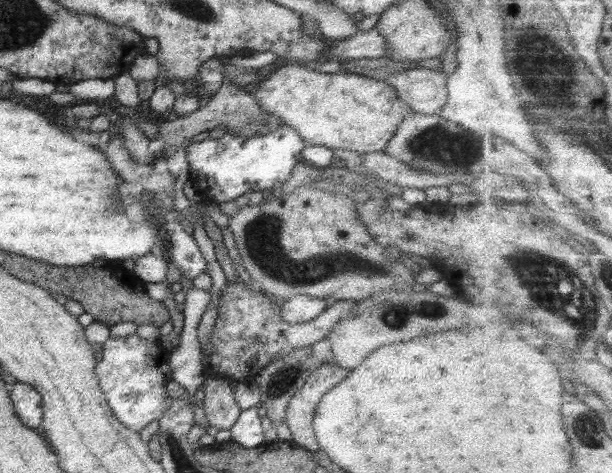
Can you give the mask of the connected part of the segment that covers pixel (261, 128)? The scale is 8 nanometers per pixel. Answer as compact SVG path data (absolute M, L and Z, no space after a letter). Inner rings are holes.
M223 77L221 84L222 86L218 88L218 91L212 95L204 106L199 107L187 115L178 118L164 118L159 121L155 139L152 140L156 154L168 155L184 139L190 139L199 132L210 131L220 124L225 127L226 131L235 135L249 135L250 133L265 135L272 132L282 123L275 116L263 112L255 101L255 98L244 92L241 87L235 85L230 79Z

